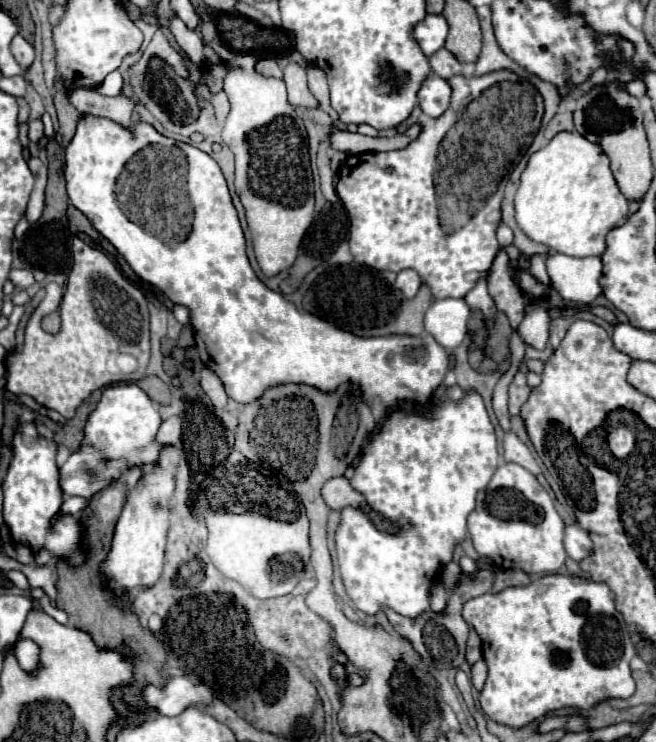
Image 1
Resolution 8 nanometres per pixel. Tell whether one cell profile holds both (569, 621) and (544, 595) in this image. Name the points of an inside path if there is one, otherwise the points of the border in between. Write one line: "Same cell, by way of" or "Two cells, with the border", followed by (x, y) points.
Same cell, by way of (561, 604)

